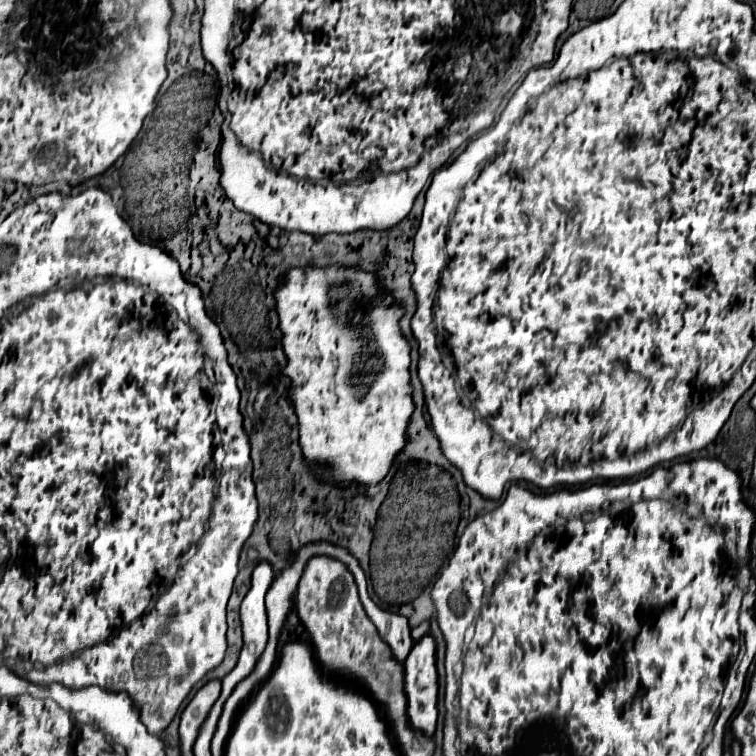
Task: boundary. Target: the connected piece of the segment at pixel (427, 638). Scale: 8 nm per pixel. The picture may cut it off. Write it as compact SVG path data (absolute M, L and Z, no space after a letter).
M423 635L411 649L405 659L405 693L409 699L409 721L413 729L423 731L425 735L433 735L437 723L437 695L439 695L439 675L437 675L437 655L435 655L435 639L433 635Z

